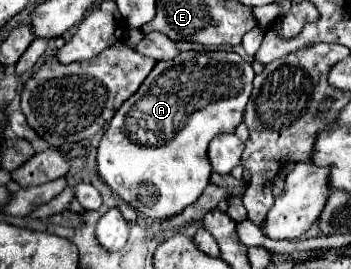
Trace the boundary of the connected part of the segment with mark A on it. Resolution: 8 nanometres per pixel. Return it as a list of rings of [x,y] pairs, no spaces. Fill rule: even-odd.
[[[180,52],[174,60],[158,60],[138,92],[120,106],[100,140],[102,180],[148,218],[164,220],[180,214],[210,184],[208,144],[216,134],[234,132],[242,122],[252,78],[252,66],[234,52]],[[166,80],[208,80],[208,86],[192,90]]]

